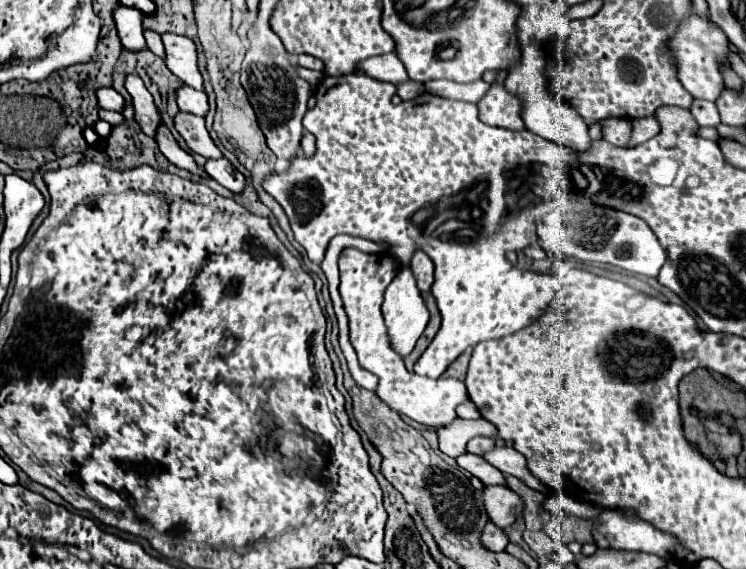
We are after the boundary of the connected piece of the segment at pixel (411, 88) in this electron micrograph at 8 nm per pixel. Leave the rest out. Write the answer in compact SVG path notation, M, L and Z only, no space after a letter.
M406 81L406 83L398 85L398 95L402 97L402 101L416 99L420 93L424 93L424 85L418 81Z

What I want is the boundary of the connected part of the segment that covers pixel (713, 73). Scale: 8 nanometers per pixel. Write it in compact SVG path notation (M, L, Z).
M692 13L682 23L682 27L678 27L678 33L670 41L670 49L674 51L674 59L678 65L678 79L682 81L684 89L696 99L716 101L716 97L720 95L720 91L724 87L724 79L718 71L716 59L718 57L726 59L728 37L712 21L706 21L706 19L698 17L696 13Z

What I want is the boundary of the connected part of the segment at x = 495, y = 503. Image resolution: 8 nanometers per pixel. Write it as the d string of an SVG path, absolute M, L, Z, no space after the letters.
M506 485L484 487L484 503L488 509L490 521L494 521L502 529L512 525L516 517L522 515L524 511L524 499Z

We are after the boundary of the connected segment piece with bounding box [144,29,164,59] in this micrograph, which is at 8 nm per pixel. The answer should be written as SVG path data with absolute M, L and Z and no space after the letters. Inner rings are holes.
M146 29L144 35L146 35L146 41L148 41L148 49L150 49L154 55L158 55L160 59L164 59L164 45L162 45L160 35L154 33L154 31L148 31L148 29Z

